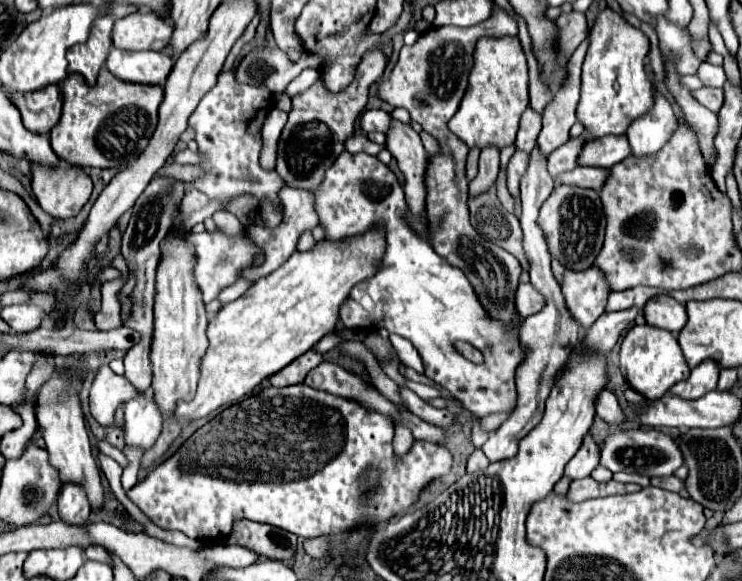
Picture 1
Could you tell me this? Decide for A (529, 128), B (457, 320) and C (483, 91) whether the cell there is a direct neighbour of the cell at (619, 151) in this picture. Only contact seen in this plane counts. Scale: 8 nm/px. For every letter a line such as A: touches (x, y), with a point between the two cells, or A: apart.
A: apart
B: apart
C: apart

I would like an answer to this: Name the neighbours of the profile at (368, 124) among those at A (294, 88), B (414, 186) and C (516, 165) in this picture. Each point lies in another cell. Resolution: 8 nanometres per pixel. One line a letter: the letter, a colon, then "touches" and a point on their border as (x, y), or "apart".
A: apart
B: touches (388, 125)
C: apart

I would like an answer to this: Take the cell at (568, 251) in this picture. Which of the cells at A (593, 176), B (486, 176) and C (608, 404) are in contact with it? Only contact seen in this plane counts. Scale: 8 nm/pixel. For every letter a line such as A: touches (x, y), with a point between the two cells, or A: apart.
A: touches (577, 186)
B: apart
C: apart

